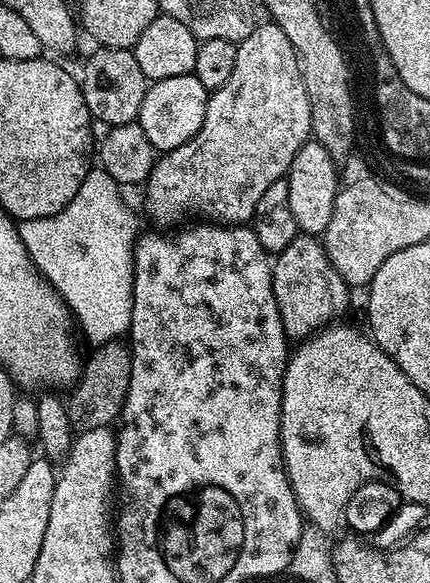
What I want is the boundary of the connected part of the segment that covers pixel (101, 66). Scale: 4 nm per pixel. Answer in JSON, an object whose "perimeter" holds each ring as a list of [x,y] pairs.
{"perimeter":[[[99,46],[88,56],[87,63],[83,66],[81,85],[92,119],[96,123],[104,122],[104,127],[110,128],[138,119],[149,80],[141,72],[141,64],[137,64],[131,50]]]}

